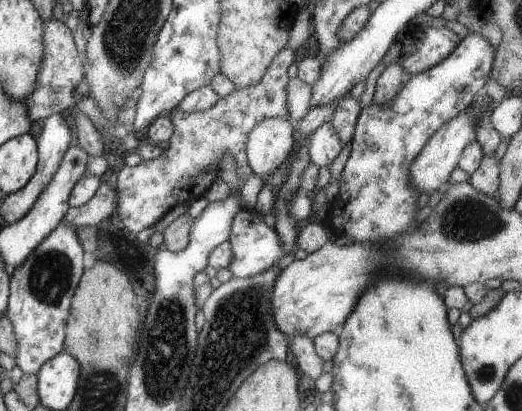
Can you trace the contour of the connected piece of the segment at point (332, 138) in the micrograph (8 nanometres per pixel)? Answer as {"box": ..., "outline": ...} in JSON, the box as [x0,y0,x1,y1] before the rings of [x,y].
{"box":[307,123,342,167],"outline":[[[323,123],[309,134],[307,155],[317,167],[328,167],[341,151],[342,145],[331,123]]]}

